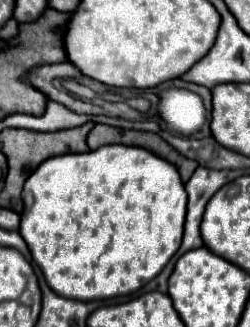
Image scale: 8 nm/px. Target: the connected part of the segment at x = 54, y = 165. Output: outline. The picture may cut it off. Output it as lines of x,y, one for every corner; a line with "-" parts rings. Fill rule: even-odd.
105,145
99,147
97,151
89,151
89,153
67,153
67,155
57,155
51,157
47,161
43,161
35,173
25,181
23,187
23,213
21,213
21,225
19,225
19,233
25,239
25,243
29,245
29,251
33,255
33,261
39,265
39,269
45,275
47,285
61,297
69,297
75,301
103,301
103,299
113,299
113,297
121,297
121,295
131,295
135,291
139,291
143,285
147,285
167,263
169,259
177,253
181,239
183,239
183,221
185,221
185,211
187,211
187,193
183,189
181,177
177,173
177,169
149,153
147,149
141,147
127,147
127,145

